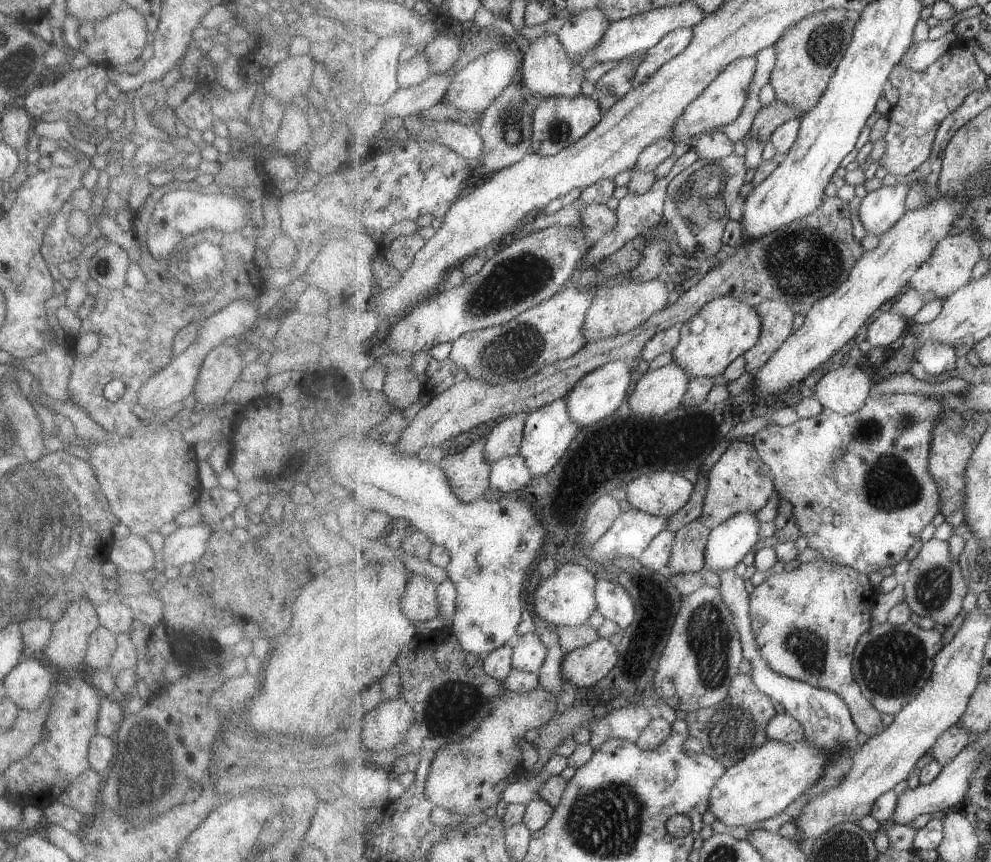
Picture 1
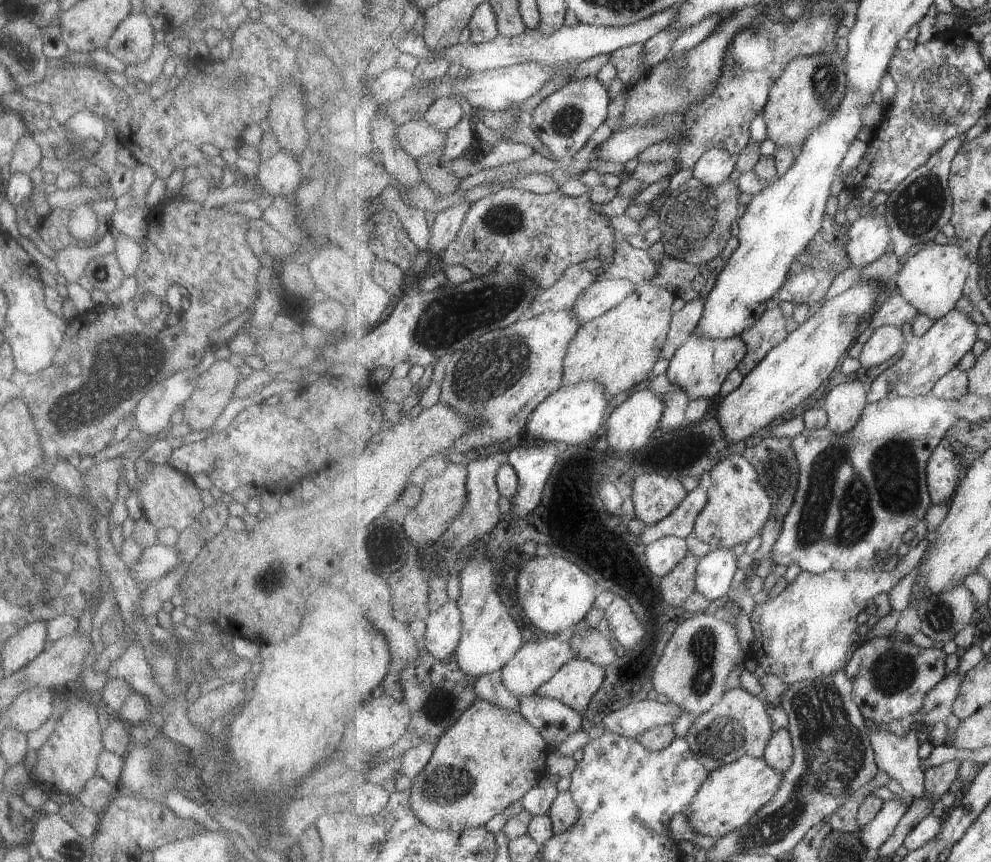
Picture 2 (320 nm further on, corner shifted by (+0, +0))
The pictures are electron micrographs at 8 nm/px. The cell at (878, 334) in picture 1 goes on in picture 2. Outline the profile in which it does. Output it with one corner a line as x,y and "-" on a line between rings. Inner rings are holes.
883,325
875,330
863,345
859,360
867,368
881,366
883,362
899,354
903,344
906,344
904,330
895,325

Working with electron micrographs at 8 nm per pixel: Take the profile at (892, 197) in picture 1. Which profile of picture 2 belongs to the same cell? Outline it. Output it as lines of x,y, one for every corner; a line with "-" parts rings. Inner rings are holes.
865,210
859,219
850,224
848,230
849,242
846,247
851,267
855,266
860,270
877,262
877,259
881,258
889,250
889,246
892,245
891,230
889,230
887,218
882,212
876,210

